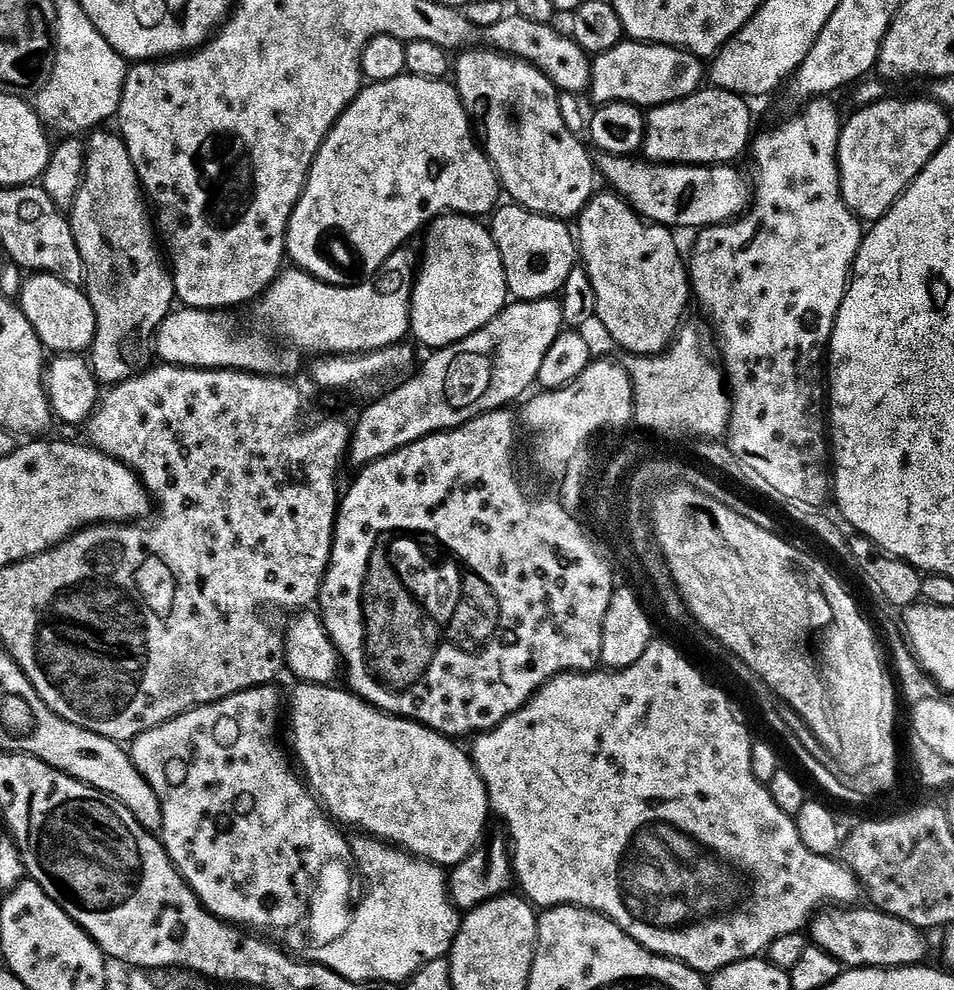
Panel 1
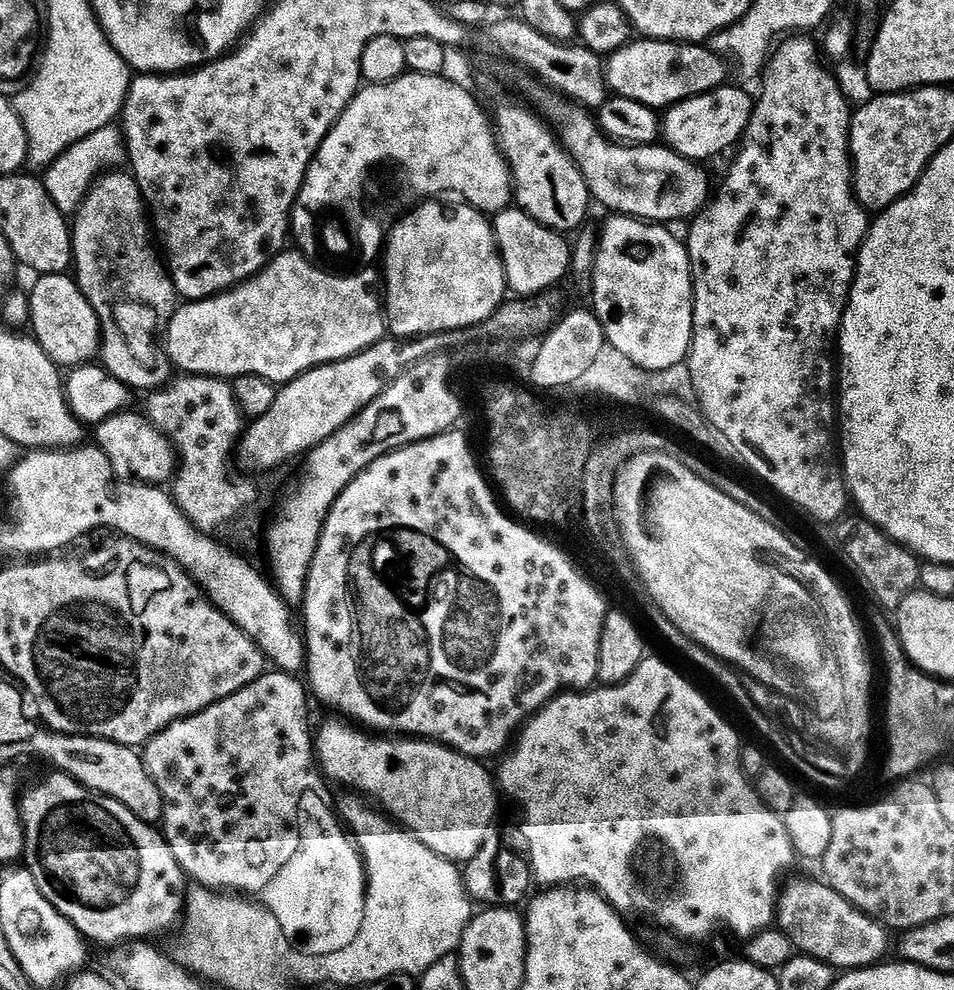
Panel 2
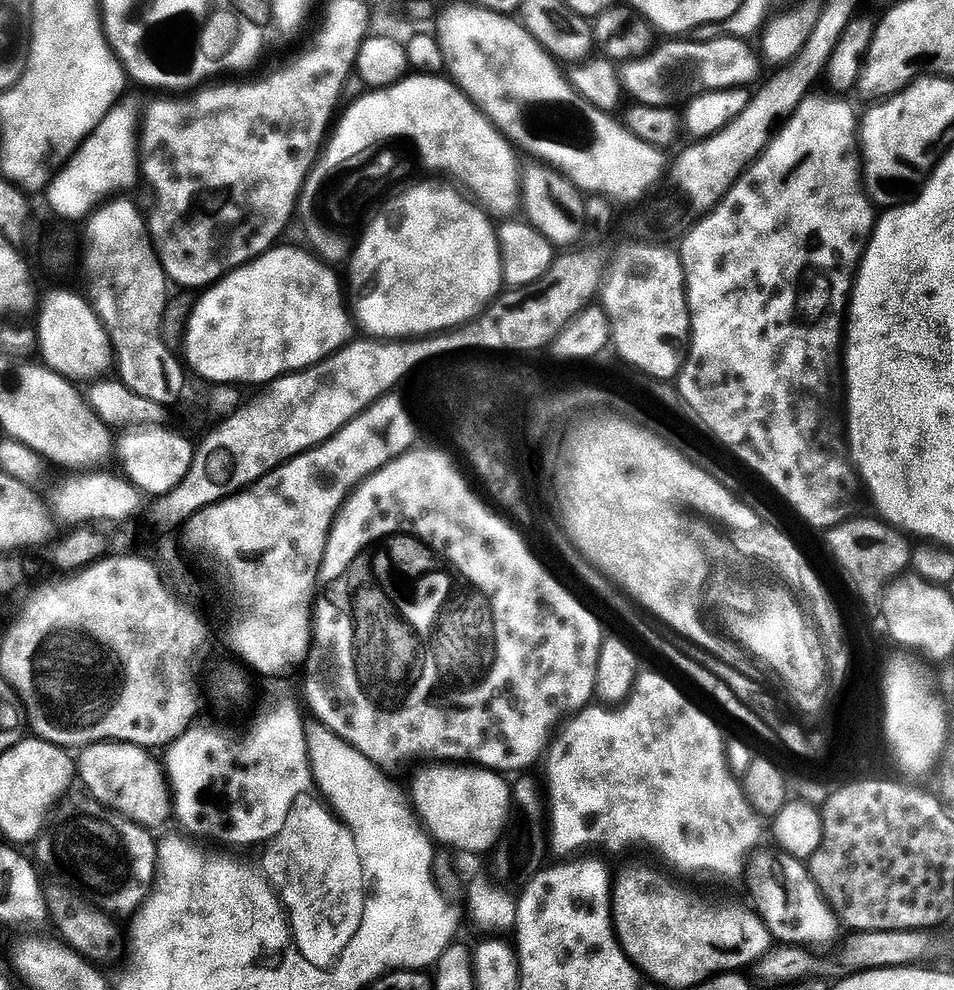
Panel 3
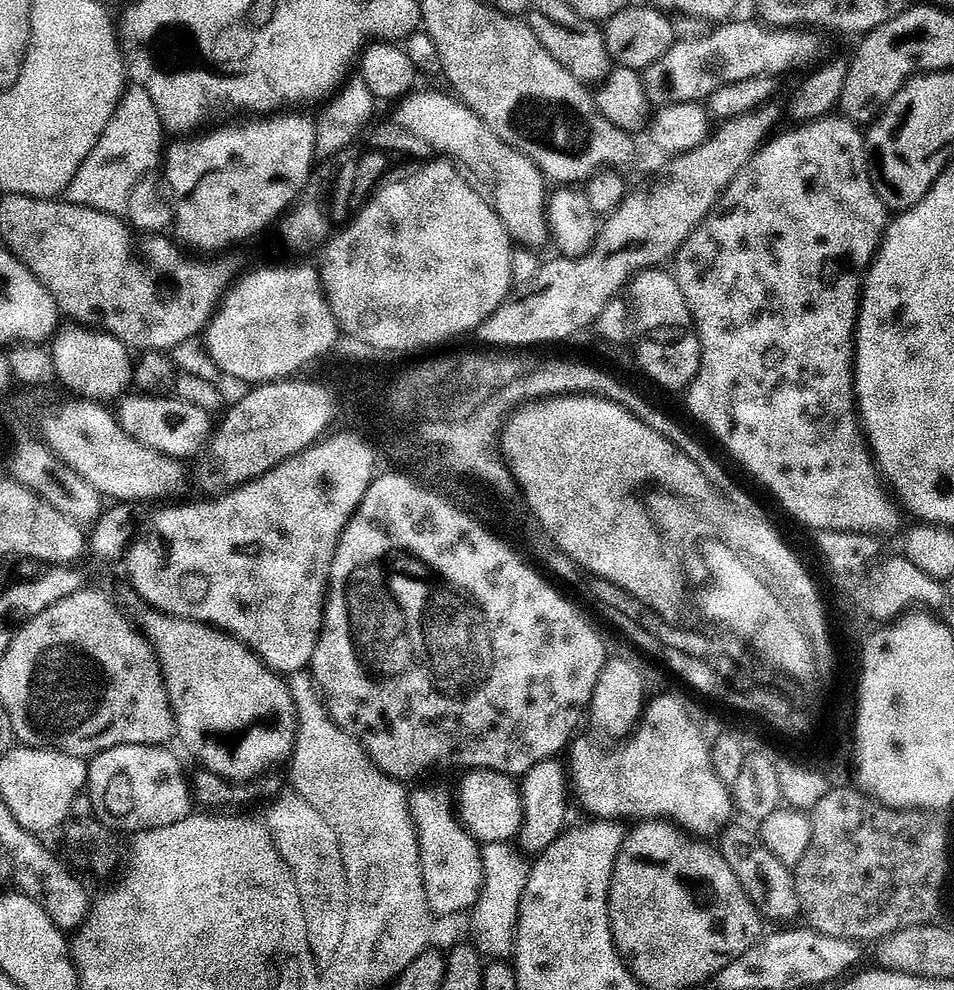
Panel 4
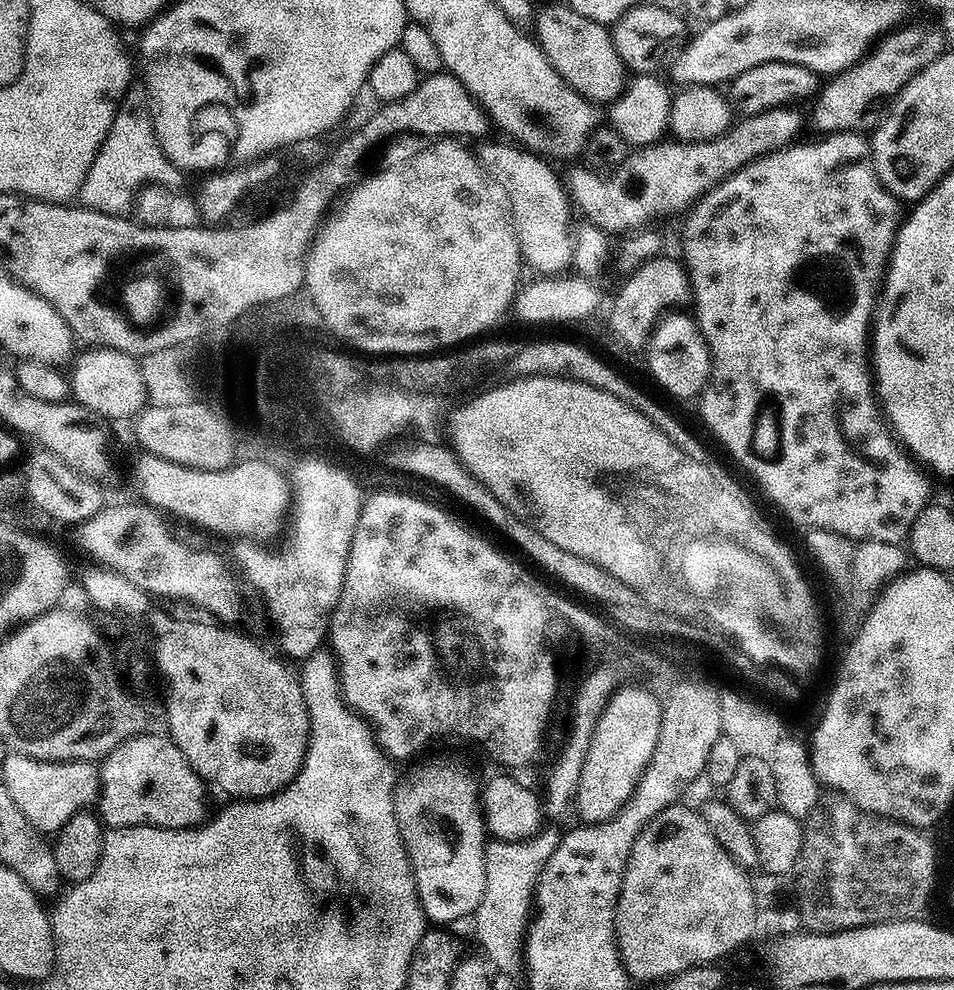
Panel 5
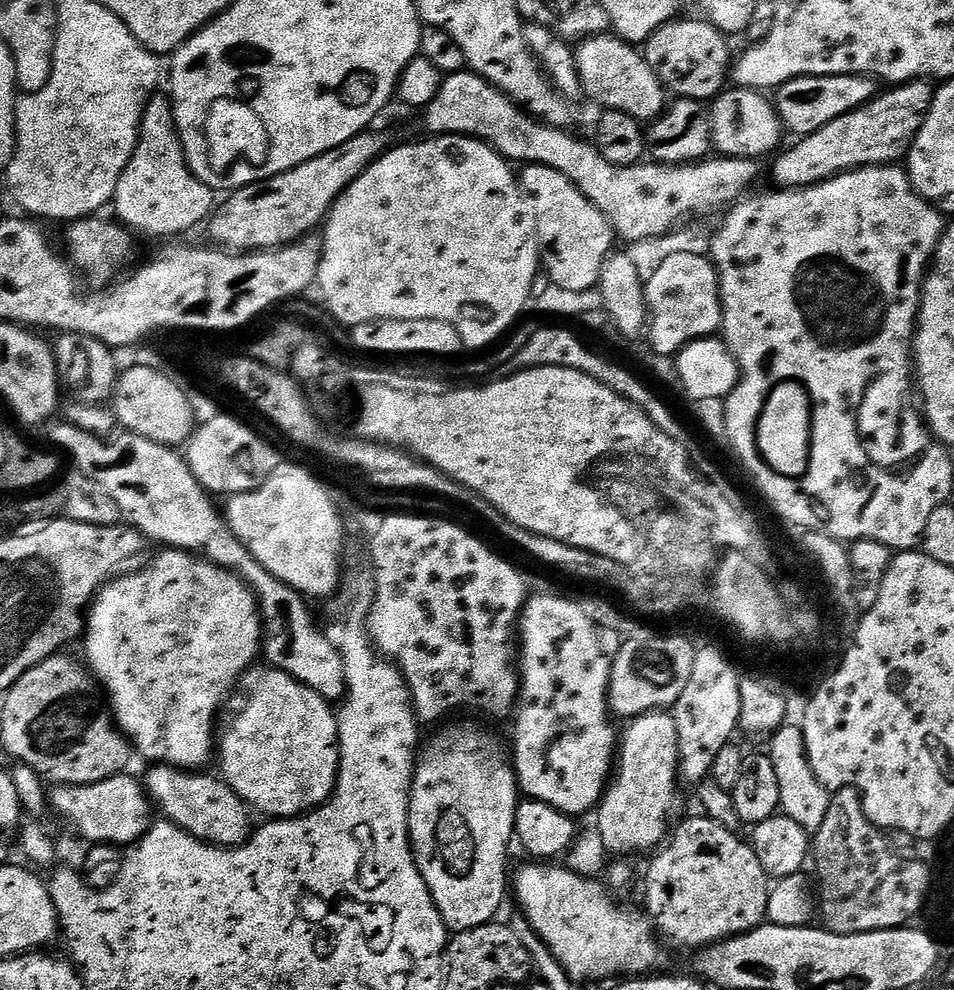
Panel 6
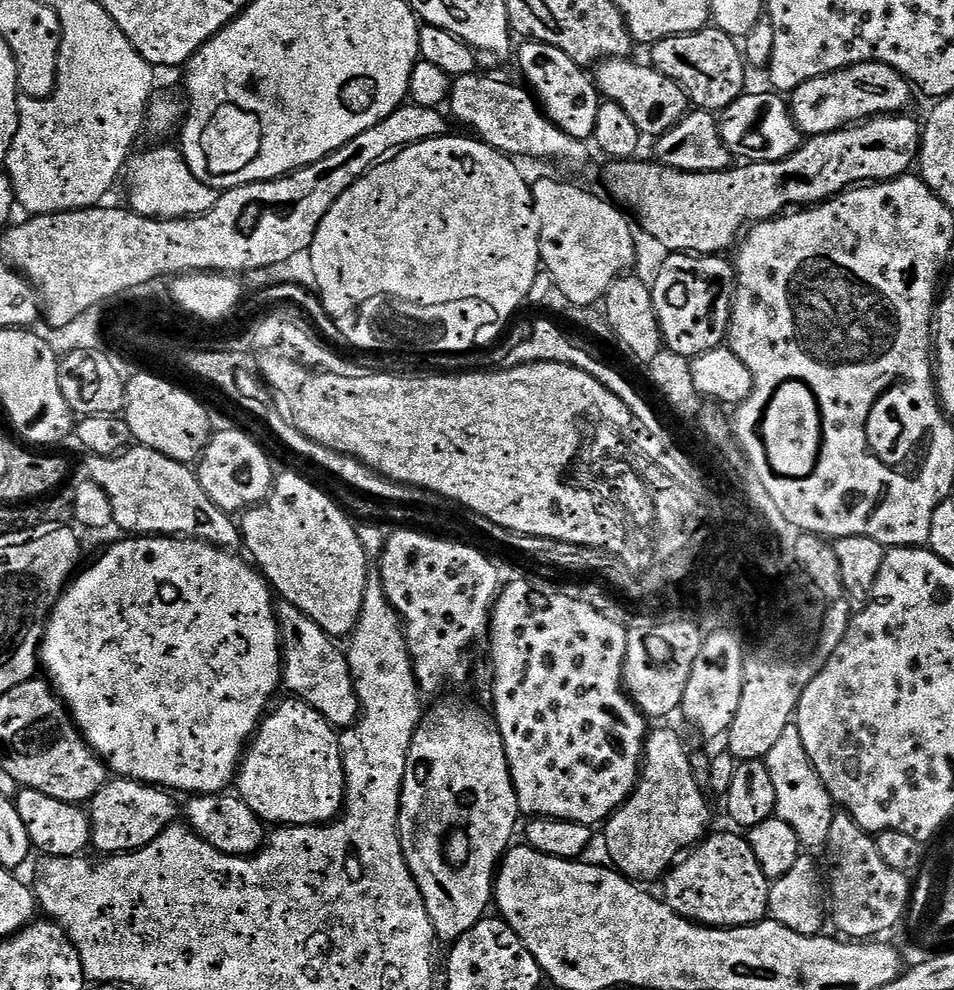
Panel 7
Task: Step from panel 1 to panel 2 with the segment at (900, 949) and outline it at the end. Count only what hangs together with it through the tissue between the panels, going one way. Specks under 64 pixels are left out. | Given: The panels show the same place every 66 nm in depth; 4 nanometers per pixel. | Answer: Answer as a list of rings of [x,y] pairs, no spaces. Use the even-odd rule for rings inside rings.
[[[792,880],[783,885],[778,896],[779,931],[788,935],[797,953],[821,960],[835,970],[871,968],[881,963],[891,948],[893,951],[893,933],[846,902],[828,883],[817,880]]]

